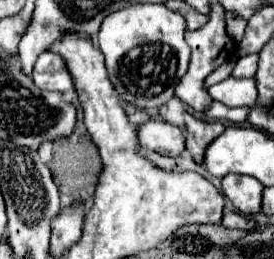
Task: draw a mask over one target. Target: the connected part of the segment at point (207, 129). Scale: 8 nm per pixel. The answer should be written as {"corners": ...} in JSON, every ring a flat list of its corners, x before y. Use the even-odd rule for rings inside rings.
{"corners":[[185,113,185,125,187,125,187,151,193,155,195,163,201,165,201,159,205,157,205,147,209,147,209,143,225,131,225,125,219,121,215,125,195,119,189,113]]}

